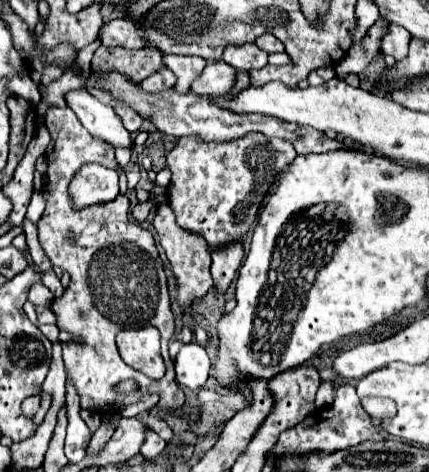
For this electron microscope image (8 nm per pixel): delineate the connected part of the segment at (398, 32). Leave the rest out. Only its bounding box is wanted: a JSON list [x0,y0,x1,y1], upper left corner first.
[380,23,412,61]

